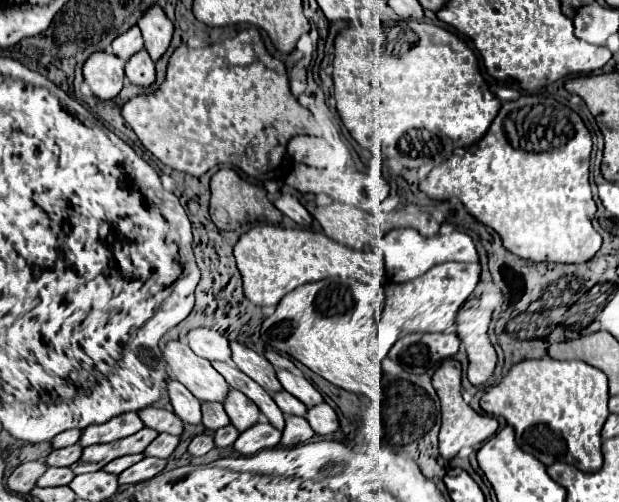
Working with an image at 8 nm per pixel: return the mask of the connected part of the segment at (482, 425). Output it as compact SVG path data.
M447 358L441 362L439 370L433 374L433 388L437 390L437 396L441 400L441 432L439 432L439 452L445 460L451 460L453 456L457 456L457 452L463 446L477 446L481 442L485 442L487 438L491 438L497 428L499 422L493 416L483 416L479 412L475 412L461 396L461 364L453 358Z

